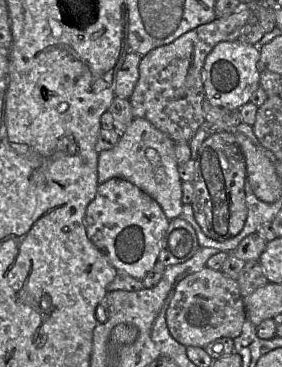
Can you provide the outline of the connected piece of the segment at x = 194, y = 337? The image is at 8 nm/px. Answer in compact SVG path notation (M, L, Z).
M207 266L183 278L175 288L166 313L171 336L185 347L204 348L219 338L235 339L247 319L237 280Z

